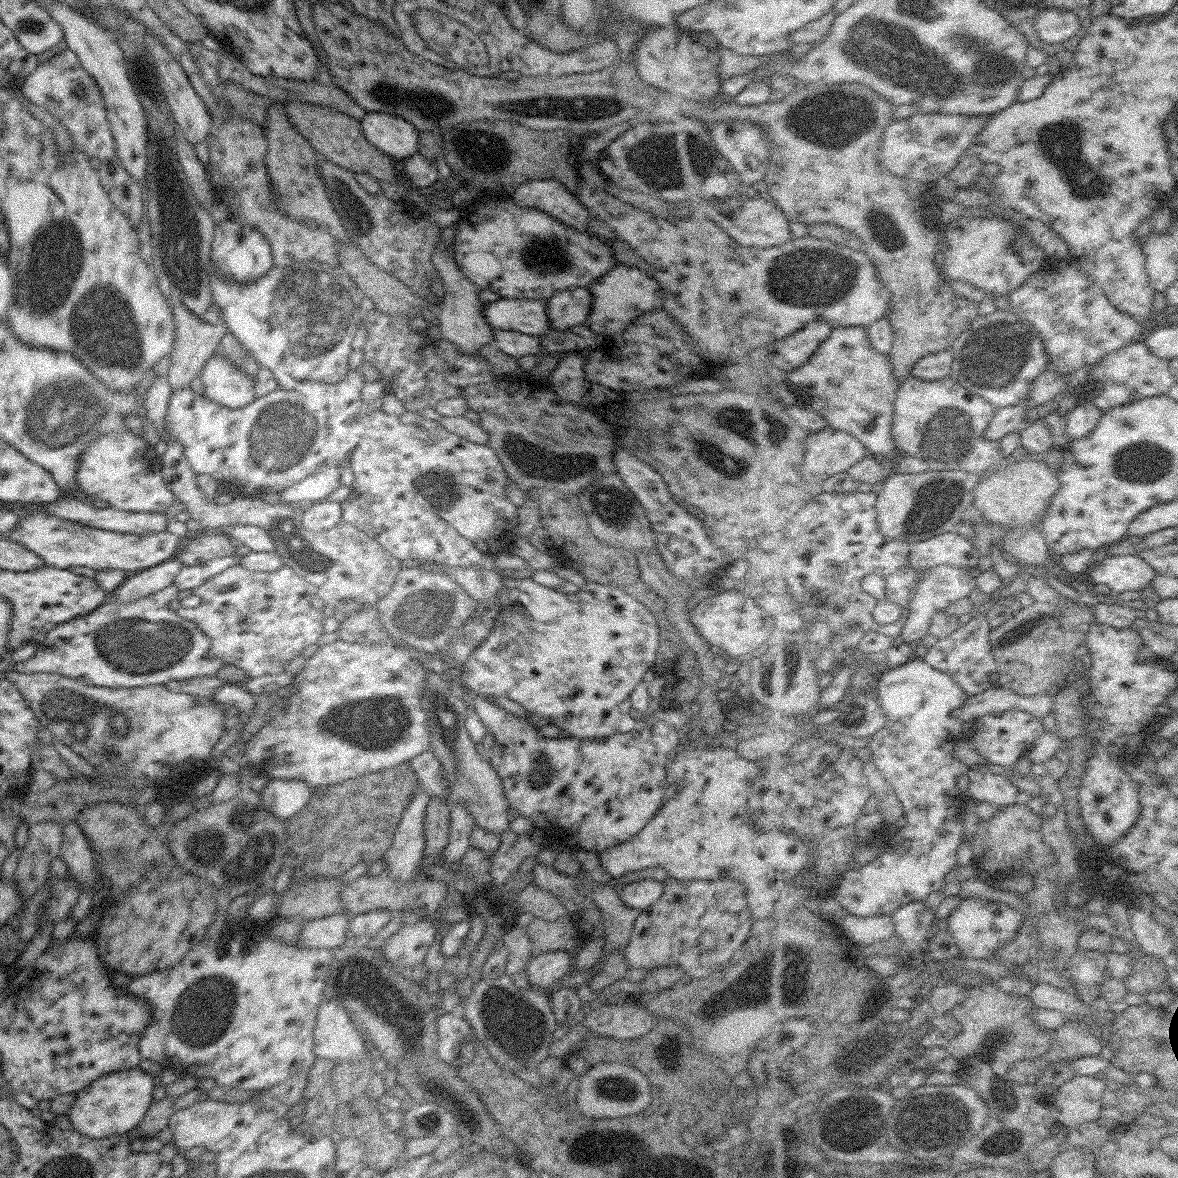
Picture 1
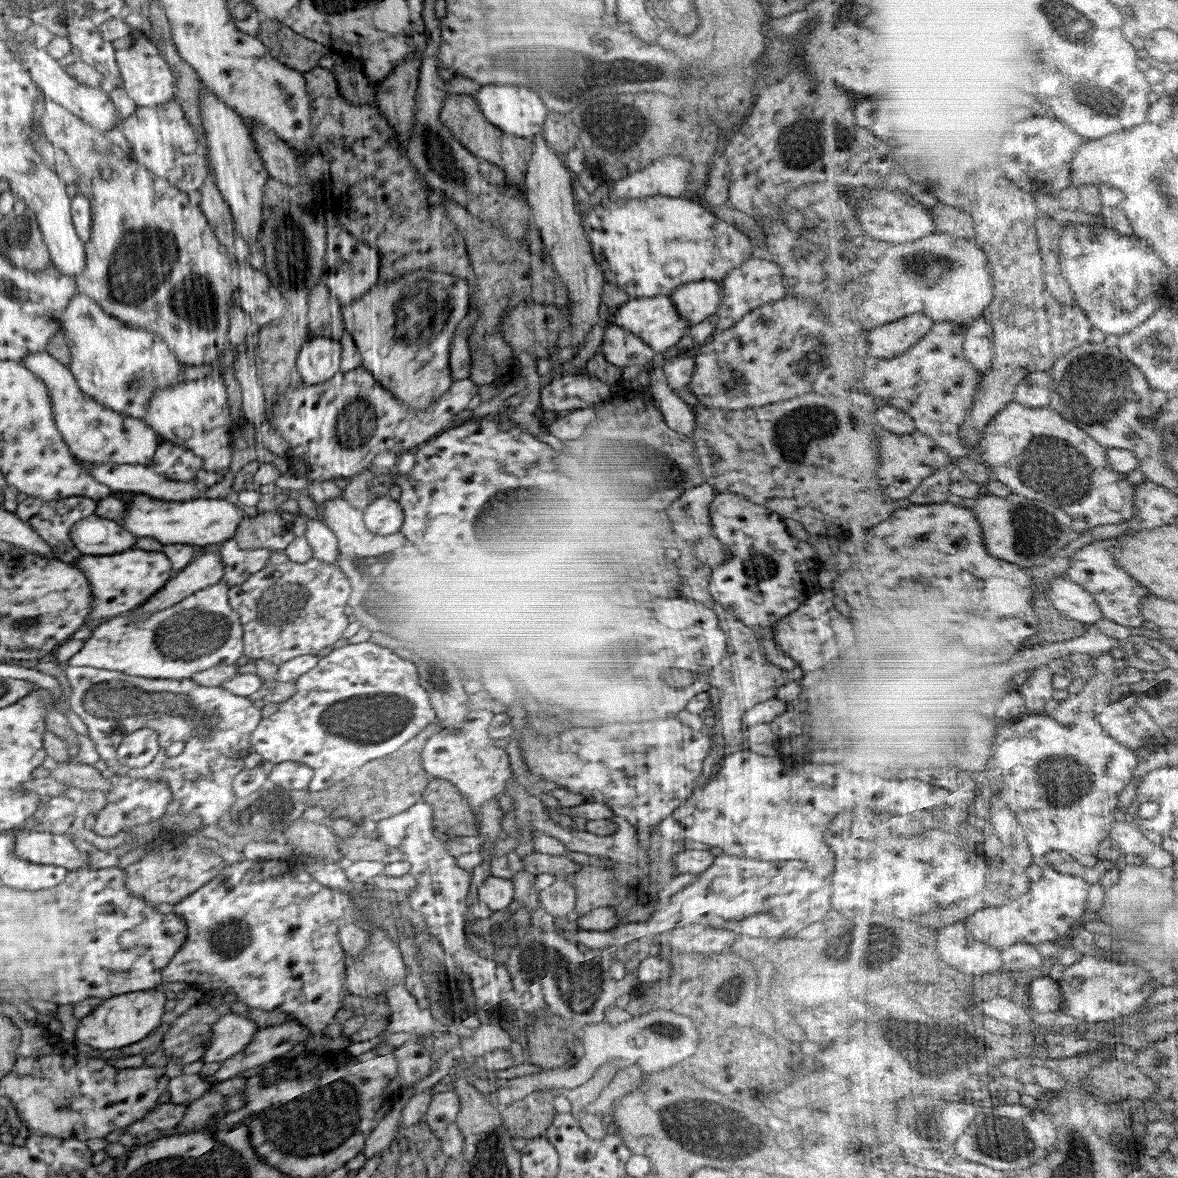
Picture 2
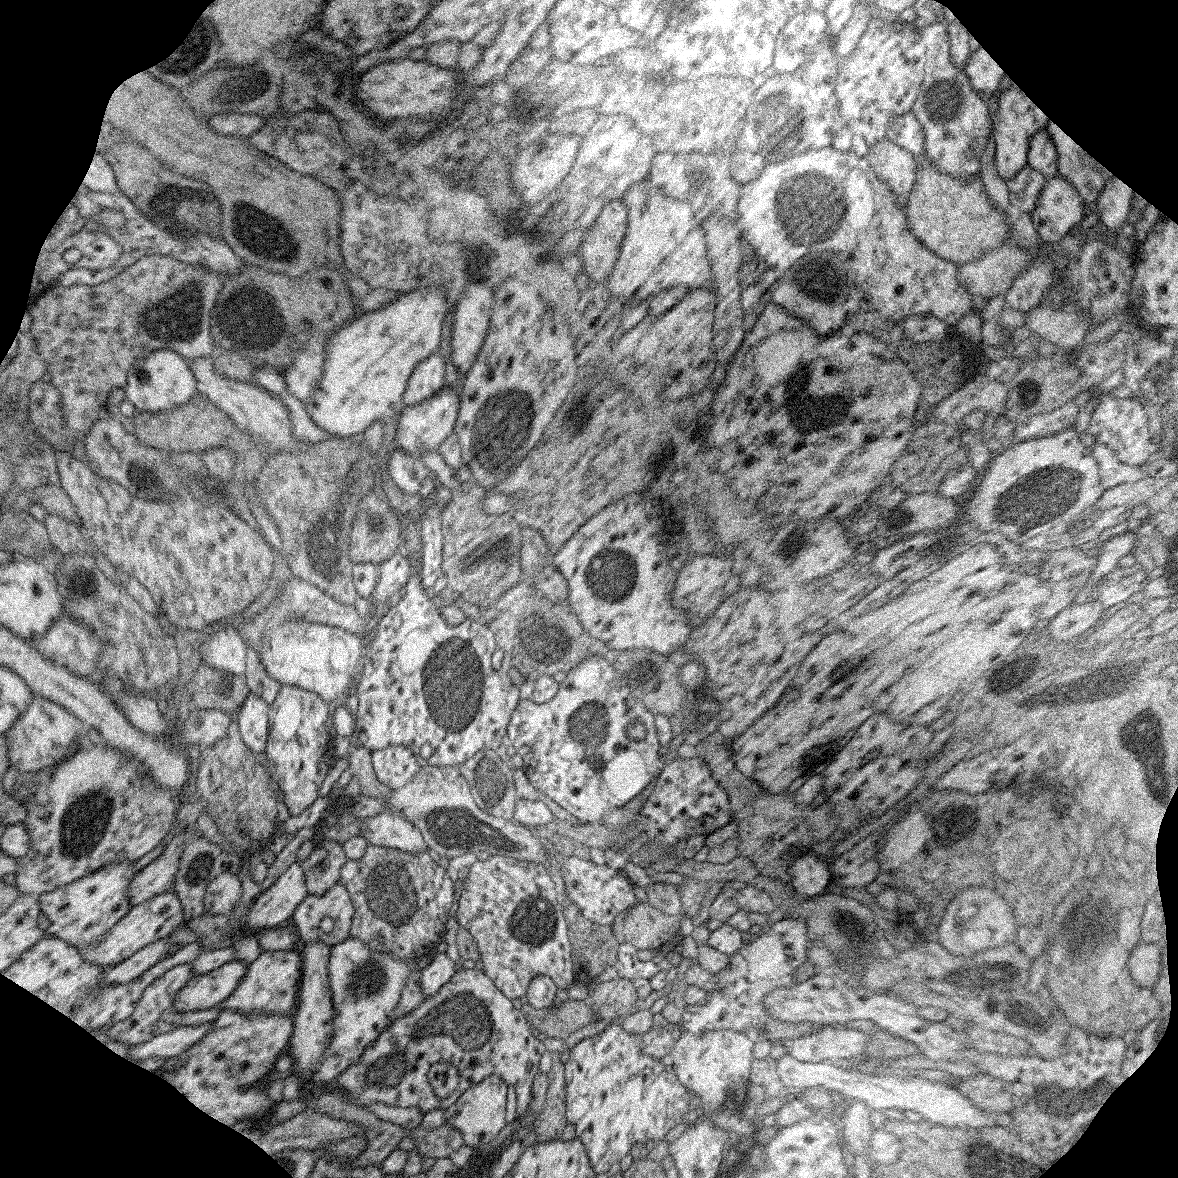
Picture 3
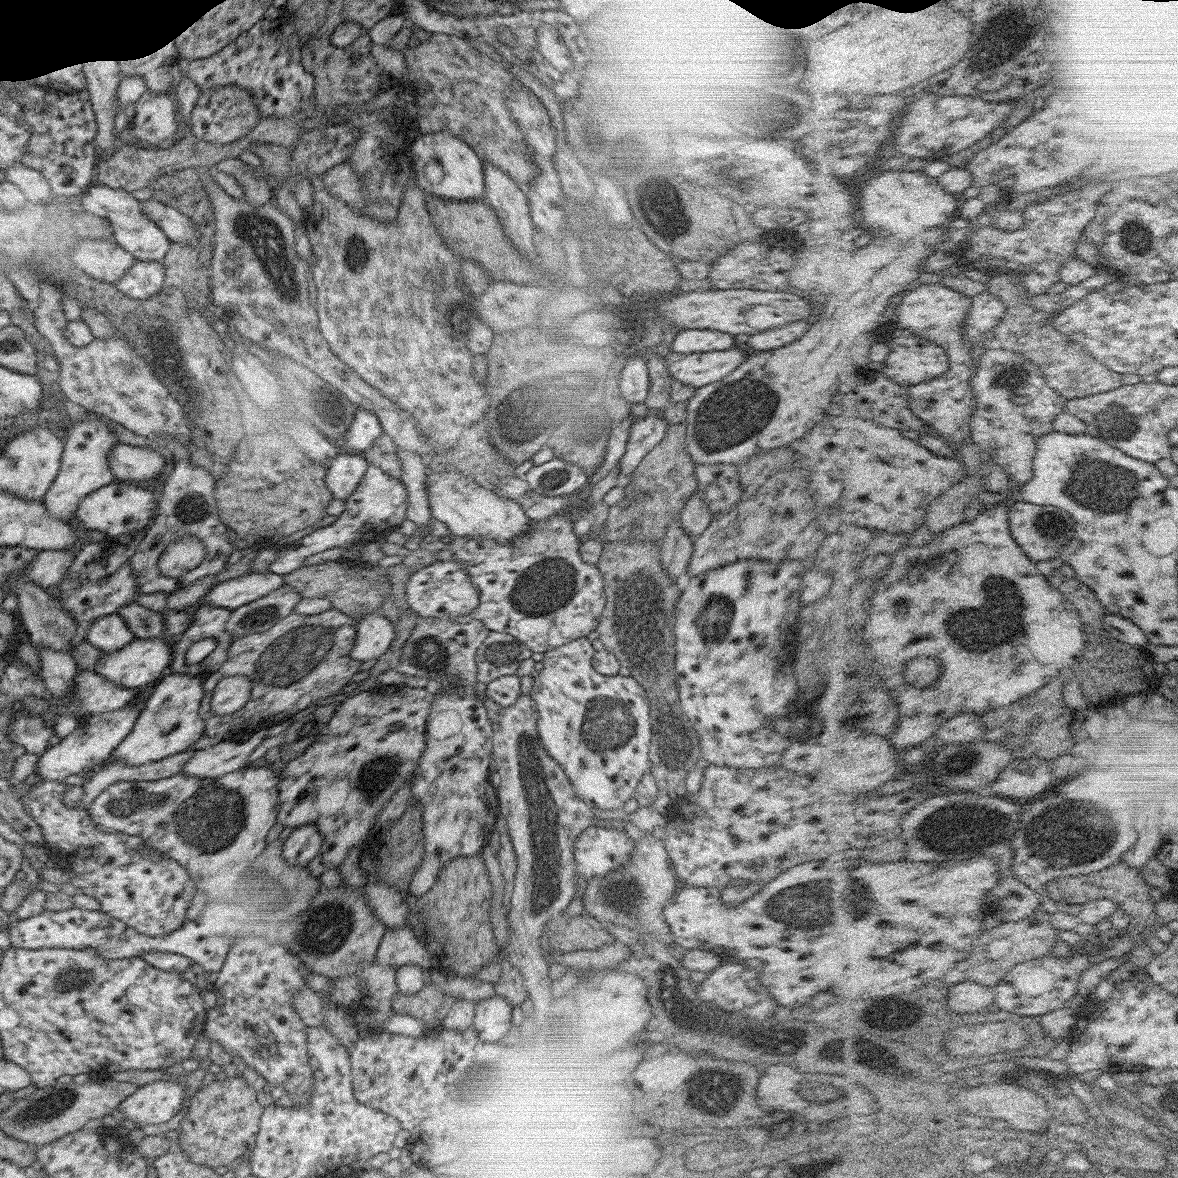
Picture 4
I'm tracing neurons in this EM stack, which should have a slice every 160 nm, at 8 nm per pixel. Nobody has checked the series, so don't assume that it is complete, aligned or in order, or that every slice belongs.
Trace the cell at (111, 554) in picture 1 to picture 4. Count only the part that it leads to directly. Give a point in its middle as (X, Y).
(240, 592)

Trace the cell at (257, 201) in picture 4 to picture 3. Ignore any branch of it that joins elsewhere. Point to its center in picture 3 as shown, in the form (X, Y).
(26, 535)

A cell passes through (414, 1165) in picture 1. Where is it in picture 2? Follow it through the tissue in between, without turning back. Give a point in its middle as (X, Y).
(444, 1108)

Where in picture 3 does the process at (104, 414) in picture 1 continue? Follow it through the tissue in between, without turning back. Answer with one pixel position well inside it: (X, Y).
(89, 908)

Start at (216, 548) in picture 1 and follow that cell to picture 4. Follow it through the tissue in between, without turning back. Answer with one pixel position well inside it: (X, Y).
(260, 616)

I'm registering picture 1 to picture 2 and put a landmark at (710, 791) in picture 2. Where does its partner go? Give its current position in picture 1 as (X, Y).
(661, 812)

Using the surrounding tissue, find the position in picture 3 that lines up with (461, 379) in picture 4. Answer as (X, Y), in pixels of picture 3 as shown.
(264, 550)

